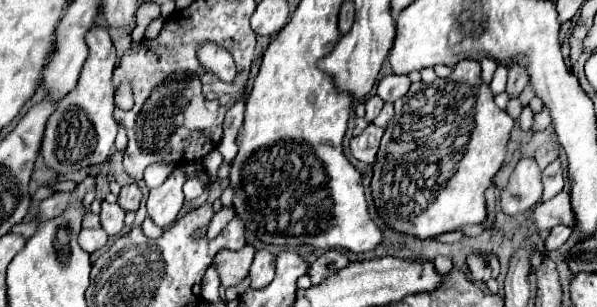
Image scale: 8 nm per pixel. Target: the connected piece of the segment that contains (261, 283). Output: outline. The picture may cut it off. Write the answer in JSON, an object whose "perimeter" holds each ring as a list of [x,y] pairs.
{"perimeter":[[[260,249],[254,255],[252,267],[250,267],[250,287],[252,289],[264,289],[274,279],[274,255],[268,249]]]}

